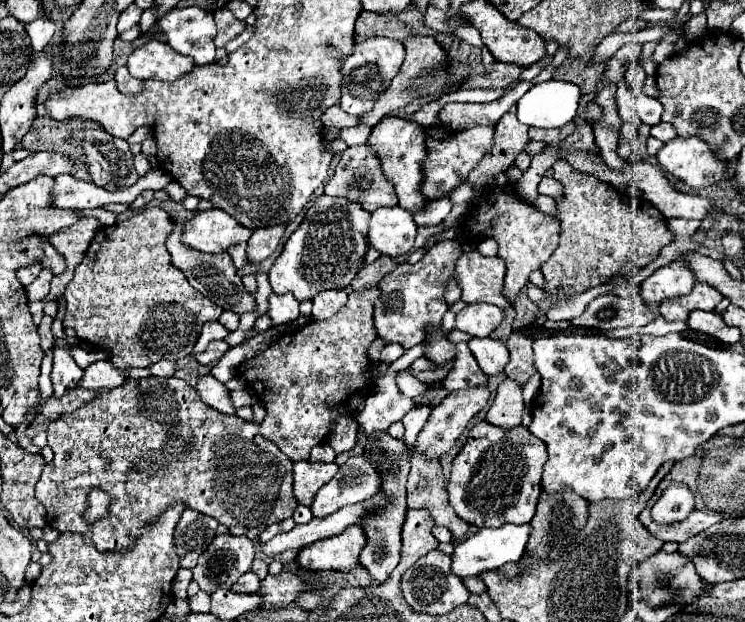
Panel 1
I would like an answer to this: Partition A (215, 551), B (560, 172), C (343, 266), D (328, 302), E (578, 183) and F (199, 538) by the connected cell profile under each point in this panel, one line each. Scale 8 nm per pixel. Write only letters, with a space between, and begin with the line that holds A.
A
B E
C
D
F

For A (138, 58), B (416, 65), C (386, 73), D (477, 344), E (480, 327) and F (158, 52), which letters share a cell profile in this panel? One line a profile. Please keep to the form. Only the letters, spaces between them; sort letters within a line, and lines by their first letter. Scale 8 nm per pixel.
A F
B
C
D
E

